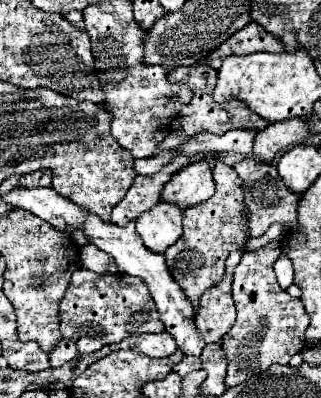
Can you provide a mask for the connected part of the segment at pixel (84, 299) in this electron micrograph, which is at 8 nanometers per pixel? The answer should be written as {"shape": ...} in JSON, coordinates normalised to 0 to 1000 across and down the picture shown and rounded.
{"shape":[[[246,676],[221,696],[202,746],[184,761],[190,842],[240,867],[252,892],[290,887],[321,867],[371,862],[402,842],[433,837],[508,837],[514,817],[489,796],[483,756],[458,731],[458,716],[433,696],[358,686],[296,691],[290,681]]]}

